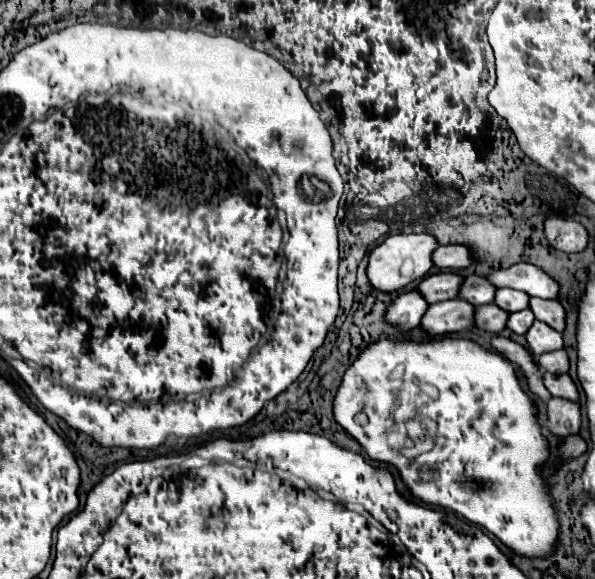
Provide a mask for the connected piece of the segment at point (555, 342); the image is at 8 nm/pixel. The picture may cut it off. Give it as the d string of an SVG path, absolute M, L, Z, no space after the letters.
M534 322L530 326L530 330L526 332L526 342L528 342L528 348L534 356L540 356L544 352L554 352L554 350L560 350L562 348L562 334L554 332L548 324L542 324L542 322Z

